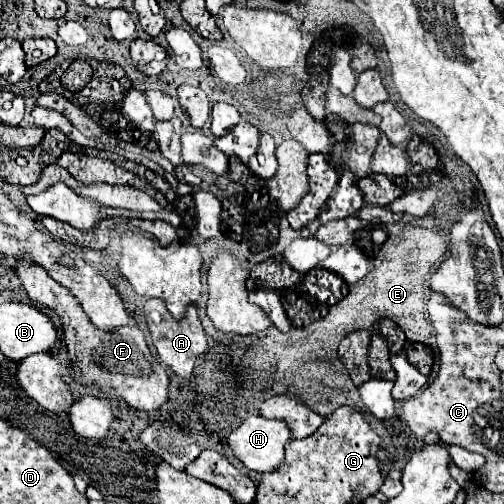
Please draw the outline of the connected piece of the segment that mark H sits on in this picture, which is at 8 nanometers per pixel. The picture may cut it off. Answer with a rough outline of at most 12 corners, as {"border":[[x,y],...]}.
{"border":[[250,415],[228,445],[252,471],[276,471],[292,437],[282,419]]}

